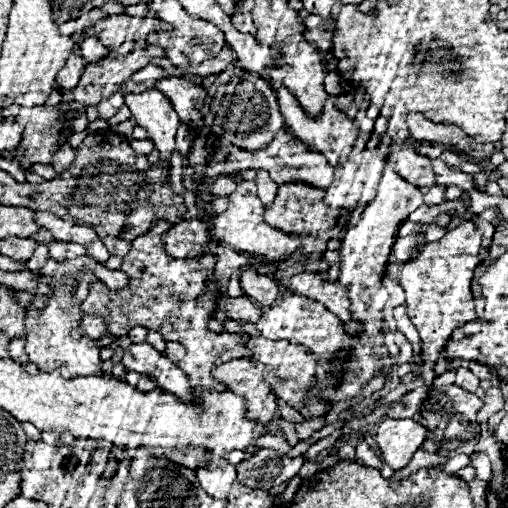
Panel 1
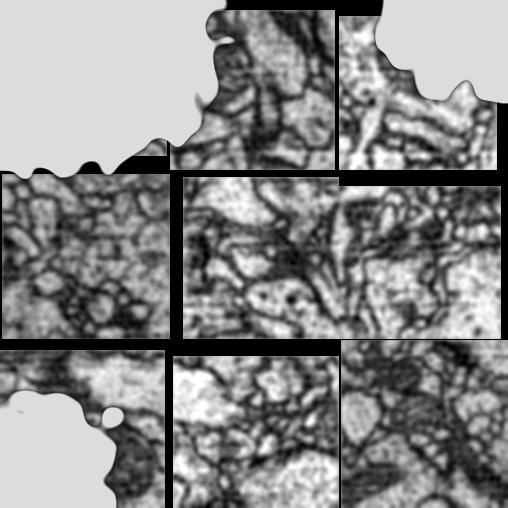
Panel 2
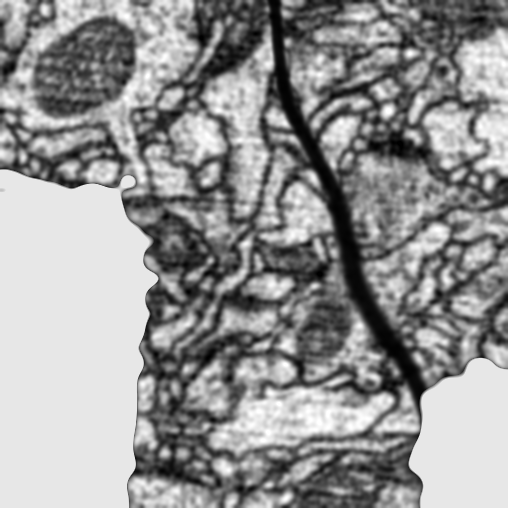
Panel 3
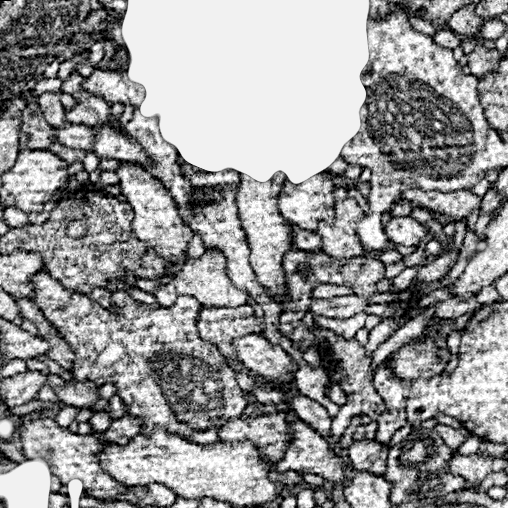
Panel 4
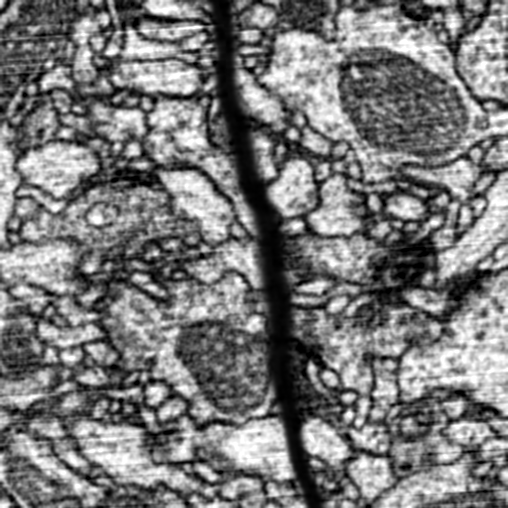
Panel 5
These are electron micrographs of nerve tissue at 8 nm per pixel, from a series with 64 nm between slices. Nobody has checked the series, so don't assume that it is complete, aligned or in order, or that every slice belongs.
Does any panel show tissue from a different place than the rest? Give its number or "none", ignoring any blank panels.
none

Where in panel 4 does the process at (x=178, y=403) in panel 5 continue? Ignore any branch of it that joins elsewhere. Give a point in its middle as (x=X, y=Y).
(x=122, y=431)

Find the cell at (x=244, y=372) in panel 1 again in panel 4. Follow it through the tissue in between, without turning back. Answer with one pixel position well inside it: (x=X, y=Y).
(x=271, y=434)

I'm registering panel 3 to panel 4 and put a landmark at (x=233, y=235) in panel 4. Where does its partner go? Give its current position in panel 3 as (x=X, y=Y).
(x=275, y=177)

